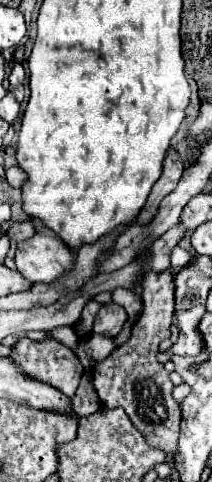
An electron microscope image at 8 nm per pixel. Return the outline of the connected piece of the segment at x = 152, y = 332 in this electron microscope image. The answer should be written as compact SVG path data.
M174 268L154 272L148 270L148 274L142 280L142 300L144 300L144 312L140 320L132 328L130 340L116 348L106 360L94 362L92 368L92 384L96 388L96 394L100 394L100 402L106 408L122 406L132 420L132 424L142 432L144 440L164 450L172 466L172 454L176 452L178 442L178 430L180 430L180 404L172 398L174 384L170 382L170 374L166 372L160 362L156 362L158 344L164 338L170 338L170 324L174 316Z

